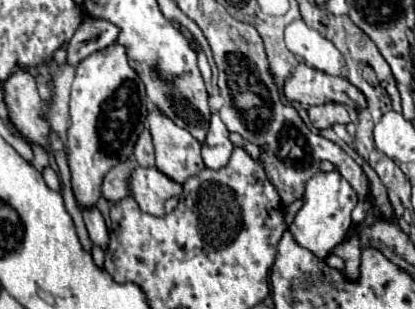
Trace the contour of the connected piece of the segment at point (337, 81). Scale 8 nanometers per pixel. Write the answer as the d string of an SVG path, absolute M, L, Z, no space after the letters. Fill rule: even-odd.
M300 63L294 67L294 73L284 81L284 95L290 103L300 105L322 105L328 101L344 103L350 109L366 107L364 95L344 77L334 77L308 65Z

